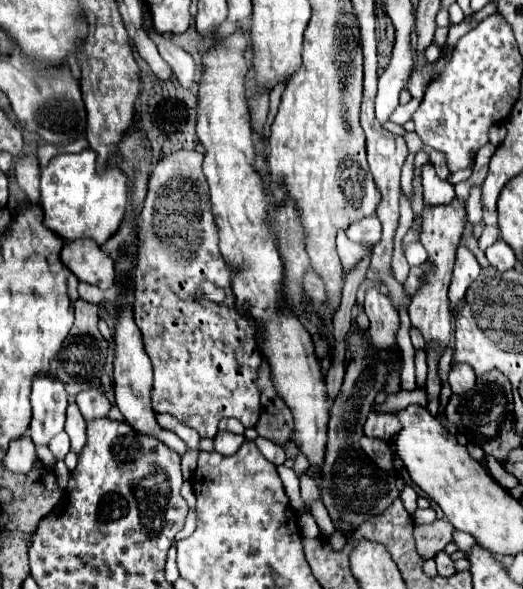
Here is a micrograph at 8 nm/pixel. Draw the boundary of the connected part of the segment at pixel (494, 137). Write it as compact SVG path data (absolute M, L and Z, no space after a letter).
M503 122L493 125L489 131L489 142L498 146L503 142L506 134L507 130Z

